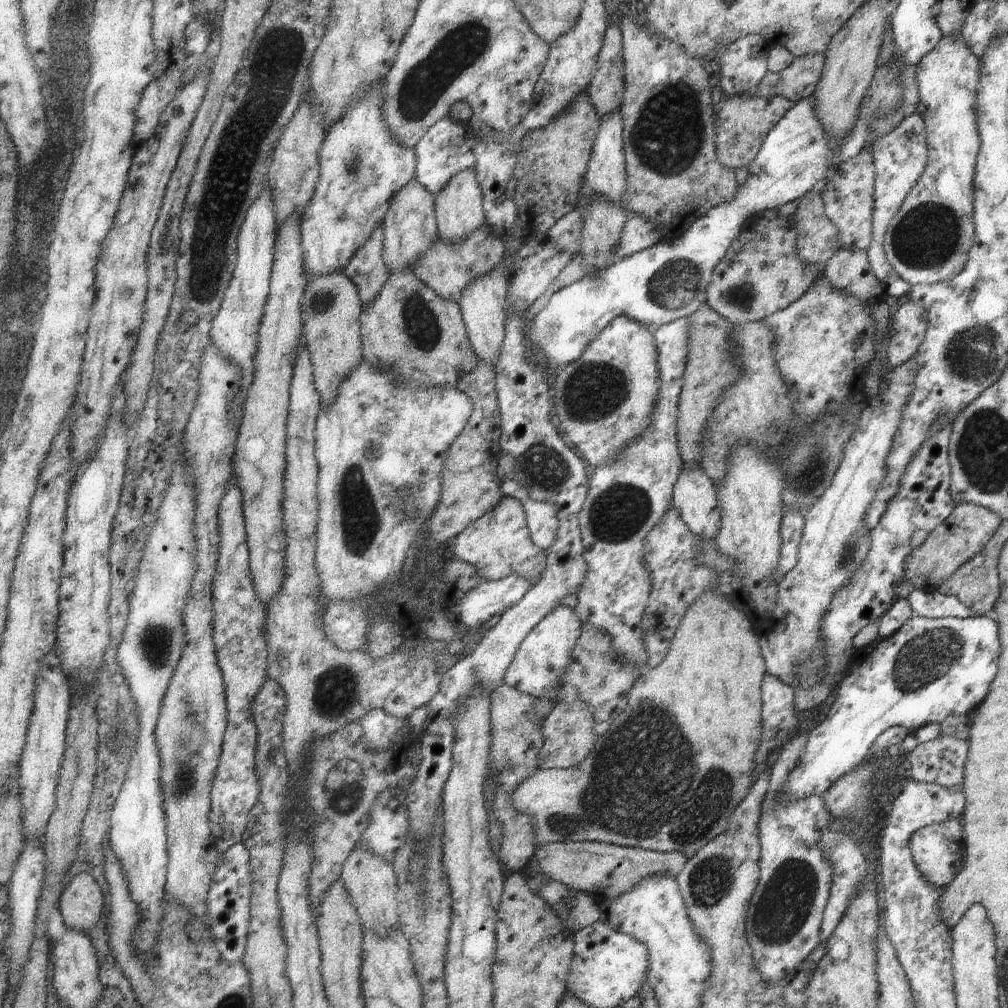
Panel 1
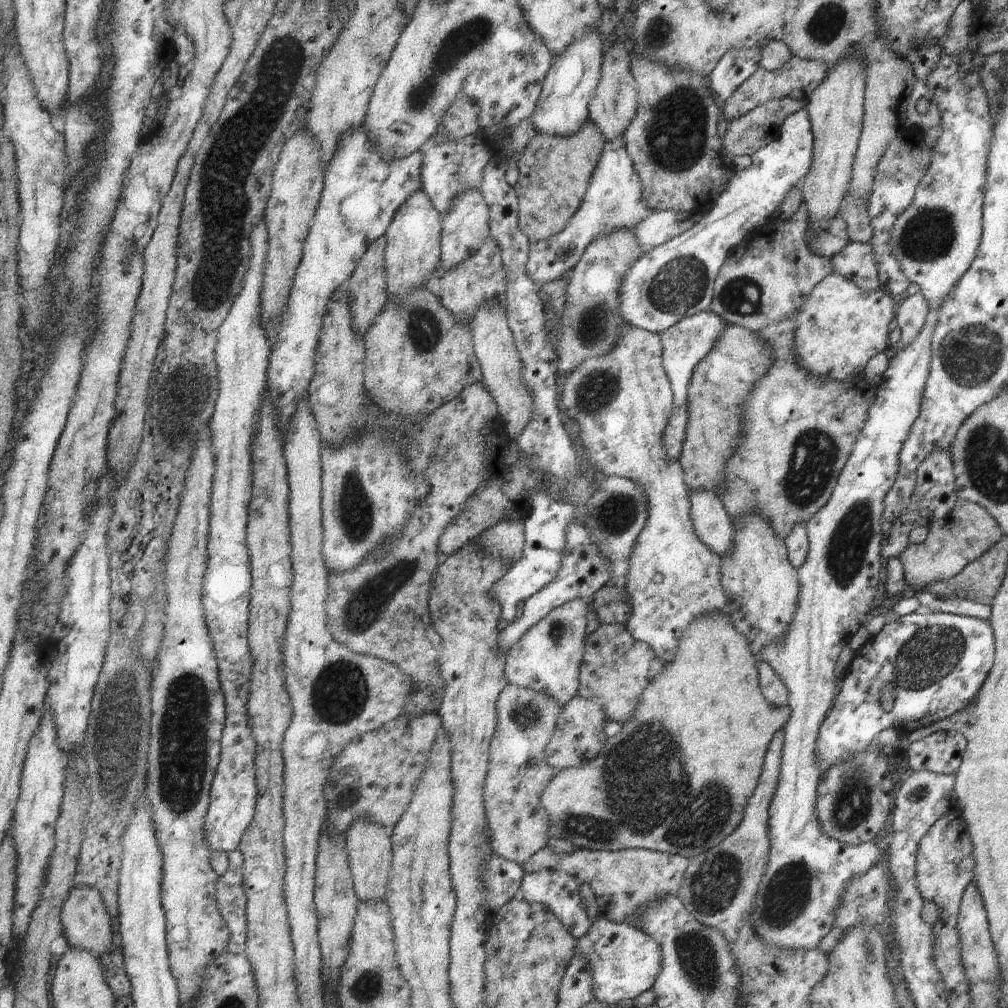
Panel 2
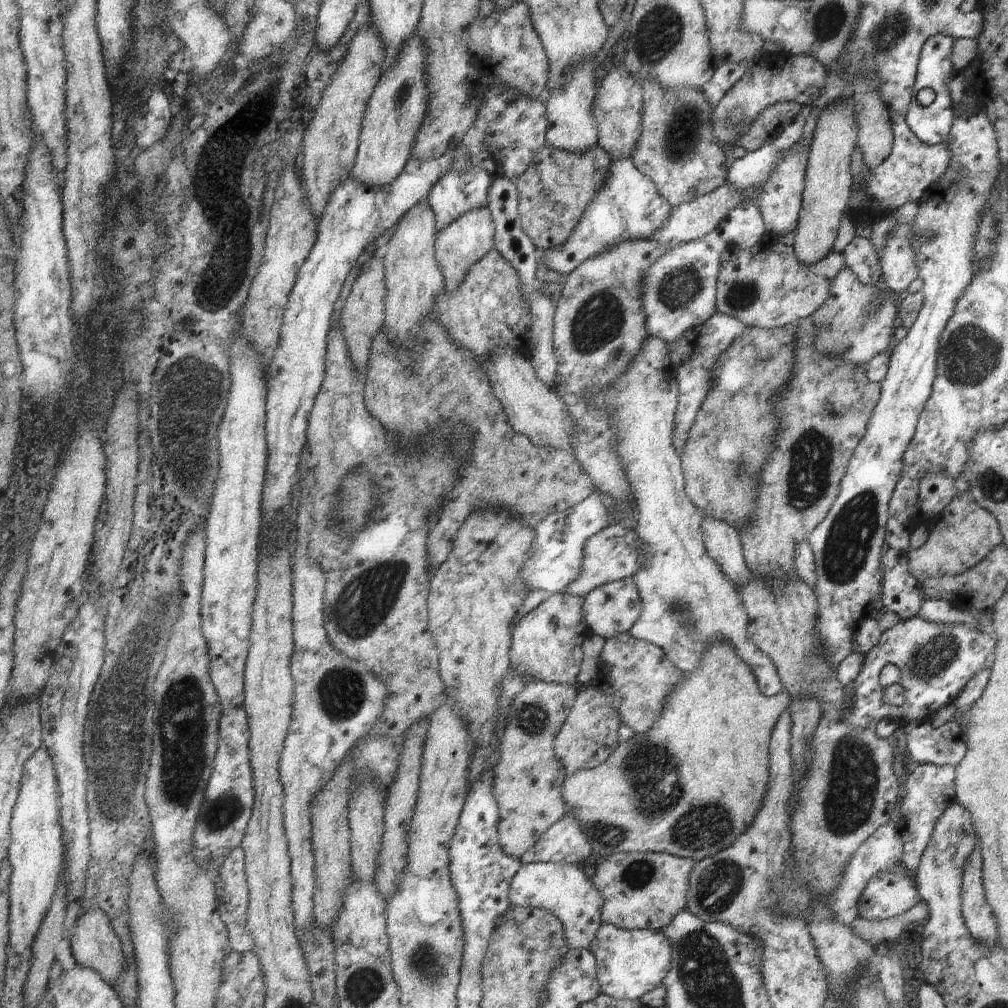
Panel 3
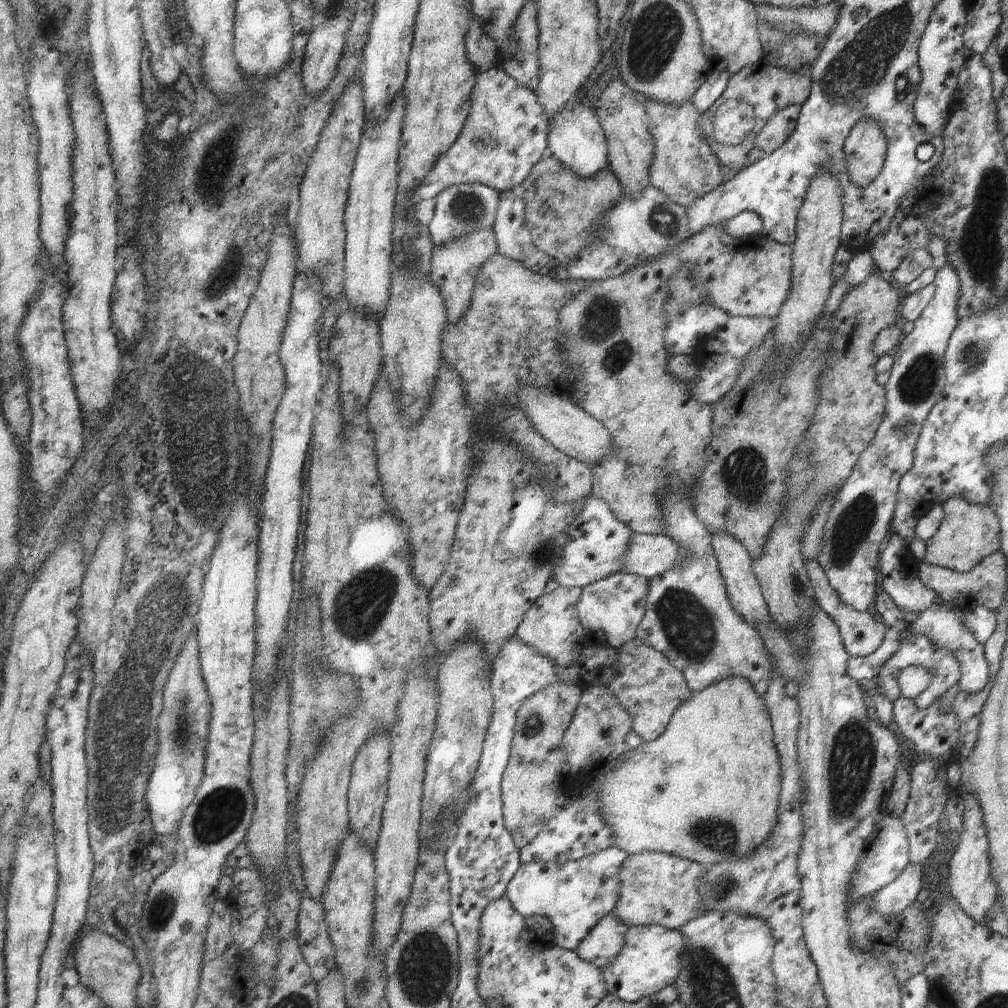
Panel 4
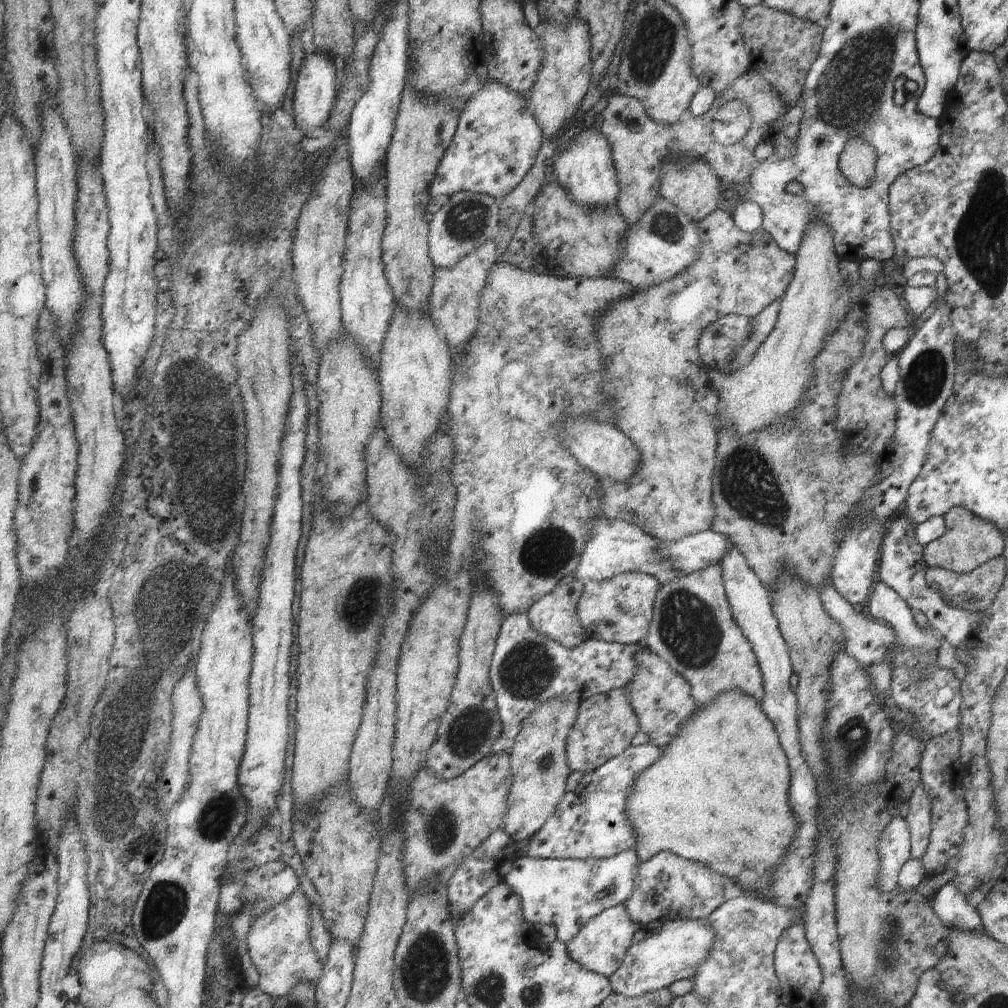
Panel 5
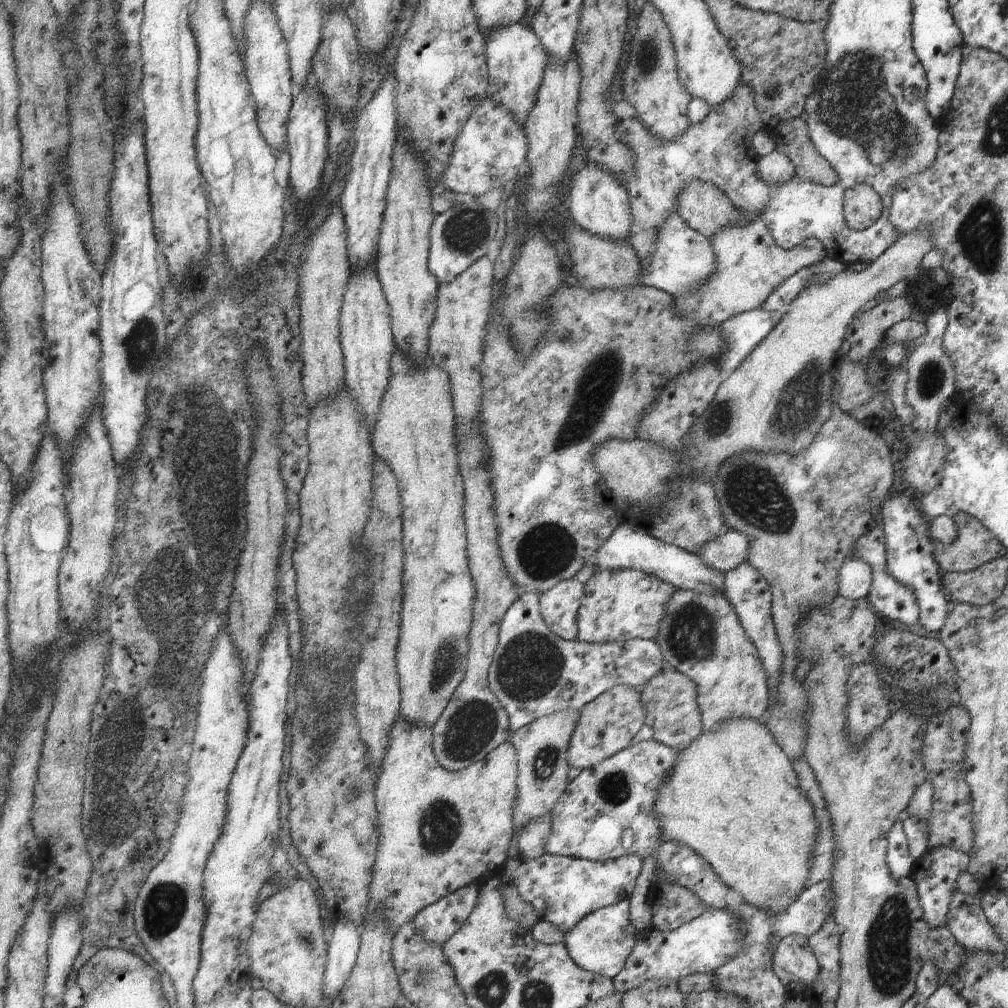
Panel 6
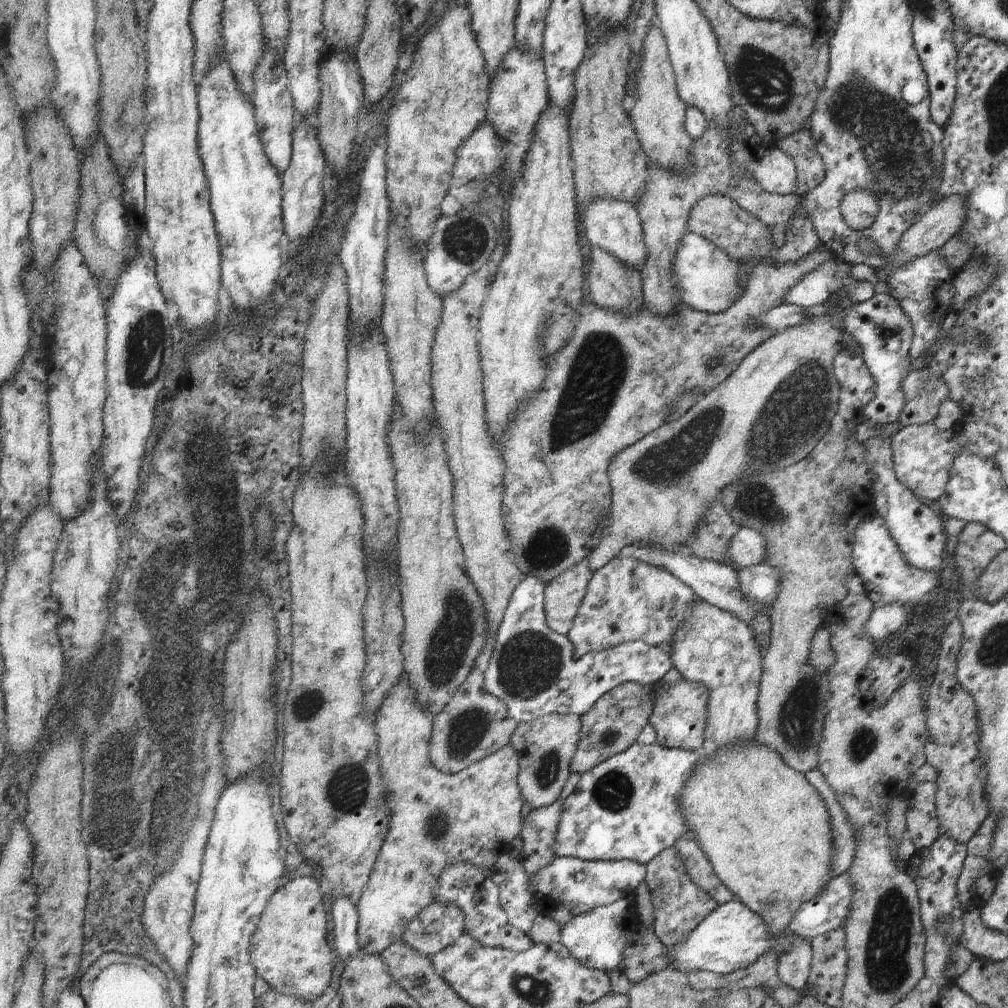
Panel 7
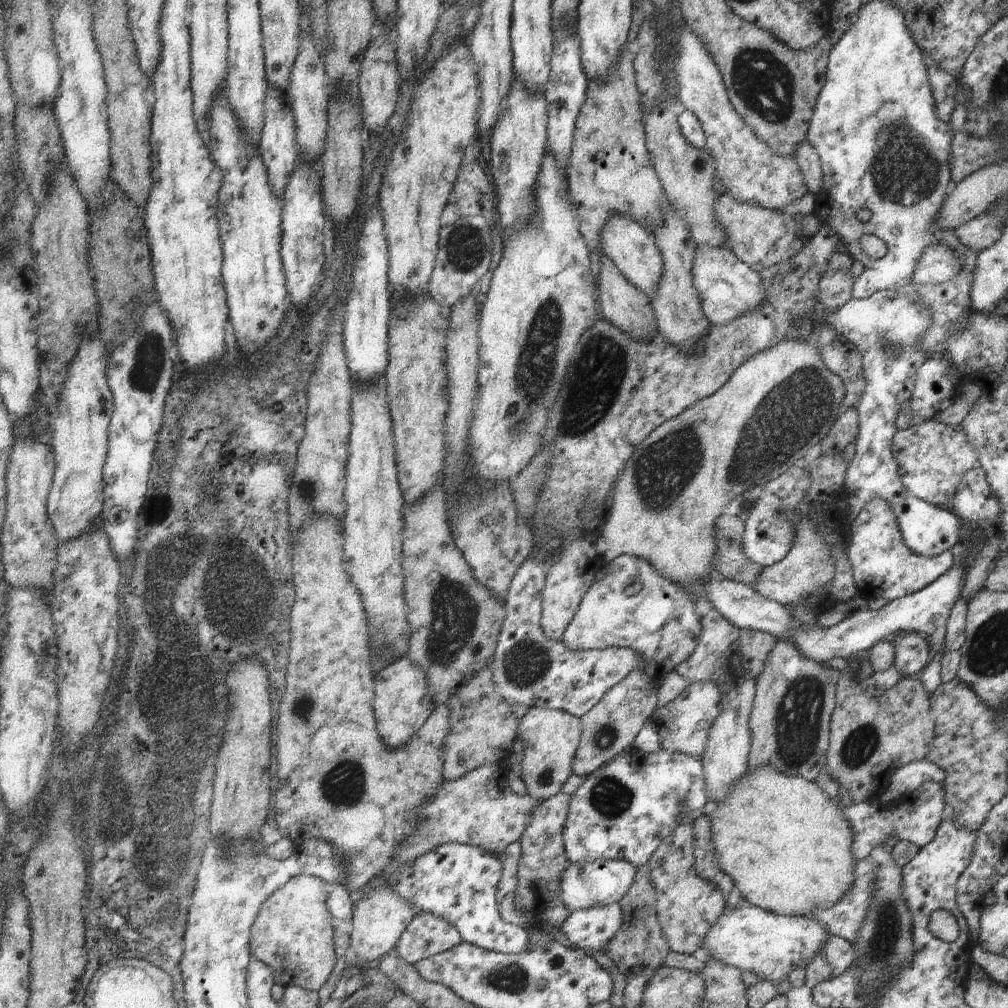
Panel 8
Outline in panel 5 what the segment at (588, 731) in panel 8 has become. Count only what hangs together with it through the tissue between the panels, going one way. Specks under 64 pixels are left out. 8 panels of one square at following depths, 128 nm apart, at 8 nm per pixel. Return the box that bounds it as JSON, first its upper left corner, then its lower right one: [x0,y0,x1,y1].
[566,689,640,776]

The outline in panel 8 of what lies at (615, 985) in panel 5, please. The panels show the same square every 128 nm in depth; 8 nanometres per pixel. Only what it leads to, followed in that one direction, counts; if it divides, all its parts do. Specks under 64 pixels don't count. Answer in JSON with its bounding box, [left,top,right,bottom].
[698,905,829,984]

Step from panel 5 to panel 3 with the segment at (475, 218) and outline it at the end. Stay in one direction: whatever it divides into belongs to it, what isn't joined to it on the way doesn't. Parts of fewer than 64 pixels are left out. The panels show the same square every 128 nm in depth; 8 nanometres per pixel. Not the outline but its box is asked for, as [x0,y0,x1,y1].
[427,165,494,232]

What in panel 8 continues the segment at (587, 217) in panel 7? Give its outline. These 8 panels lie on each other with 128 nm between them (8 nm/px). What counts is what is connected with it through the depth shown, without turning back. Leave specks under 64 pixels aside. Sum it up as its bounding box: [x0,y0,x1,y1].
[600,213,663,300]

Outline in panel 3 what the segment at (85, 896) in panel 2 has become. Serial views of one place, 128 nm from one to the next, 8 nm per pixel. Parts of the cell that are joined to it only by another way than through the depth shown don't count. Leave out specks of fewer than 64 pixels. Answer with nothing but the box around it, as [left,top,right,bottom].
[71,909,124,989]

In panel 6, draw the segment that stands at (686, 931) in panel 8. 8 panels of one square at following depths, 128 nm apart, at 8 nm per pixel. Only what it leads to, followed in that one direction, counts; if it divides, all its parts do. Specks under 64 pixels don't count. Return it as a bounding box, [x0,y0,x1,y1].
[652,872,705,931]

